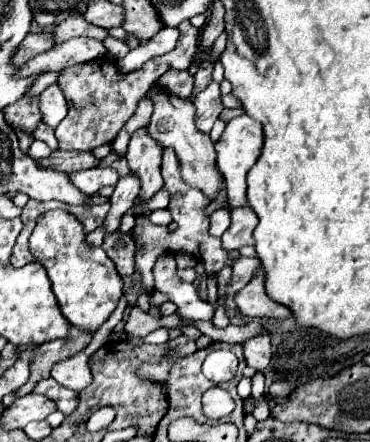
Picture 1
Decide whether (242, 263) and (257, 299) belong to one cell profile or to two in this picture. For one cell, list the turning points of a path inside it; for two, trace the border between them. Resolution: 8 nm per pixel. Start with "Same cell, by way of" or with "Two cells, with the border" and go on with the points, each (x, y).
Two cells, with the border (235, 295), (240, 290), (242, 290), (242, 288), (244, 288), (246, 284), (250, 283), (250, 280), (252, 280), (253, 278), (254, 272), (261, 267)

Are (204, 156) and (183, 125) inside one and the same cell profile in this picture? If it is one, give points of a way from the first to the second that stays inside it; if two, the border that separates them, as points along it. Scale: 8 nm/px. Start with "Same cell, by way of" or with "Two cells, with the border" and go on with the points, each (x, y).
Same cell, by way of (195, 140)

